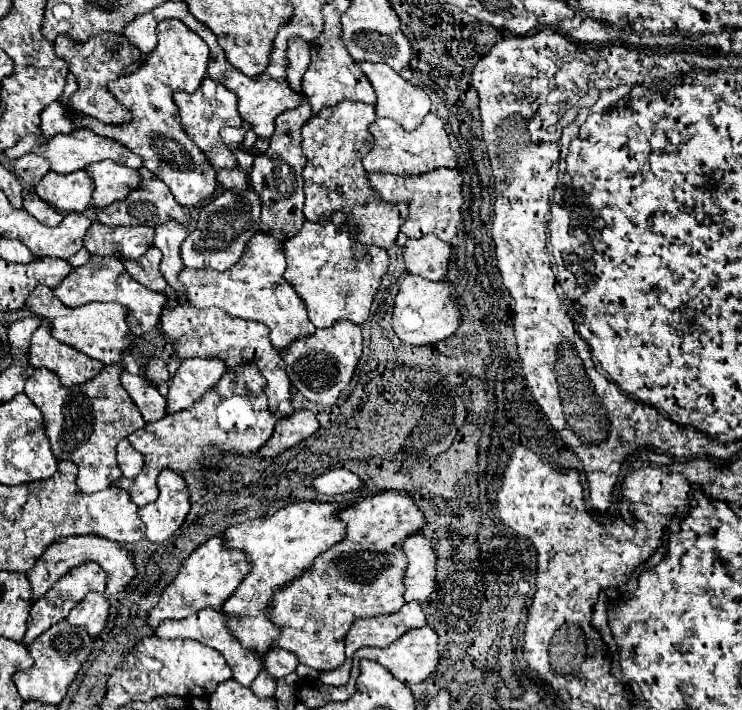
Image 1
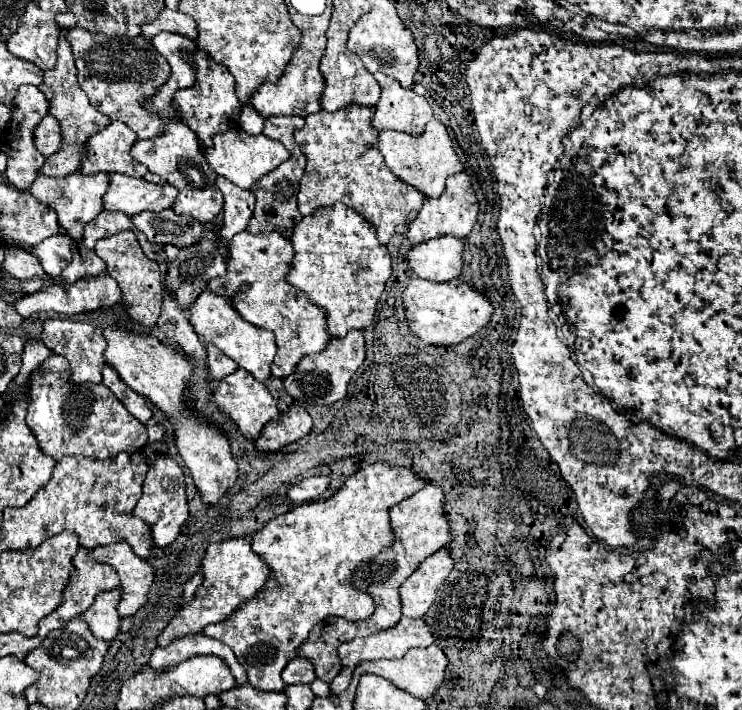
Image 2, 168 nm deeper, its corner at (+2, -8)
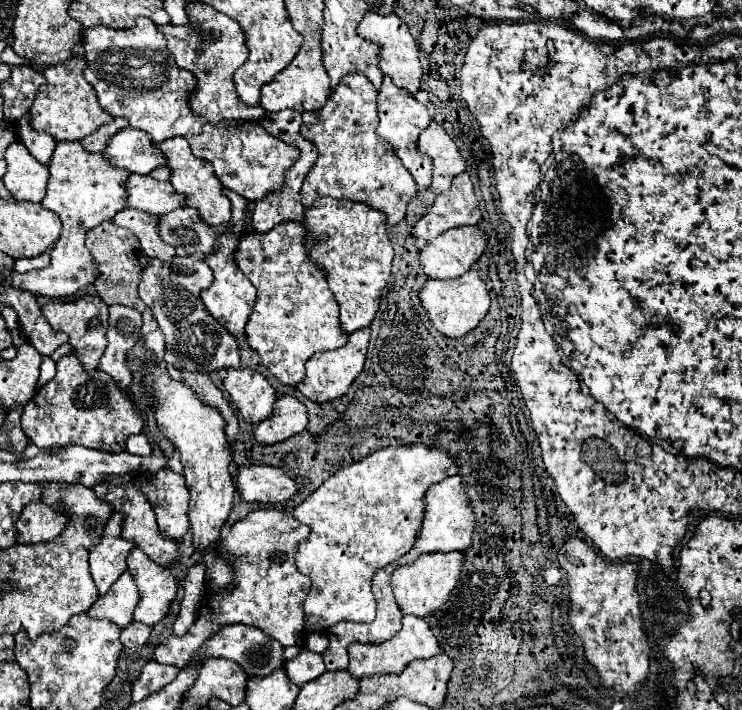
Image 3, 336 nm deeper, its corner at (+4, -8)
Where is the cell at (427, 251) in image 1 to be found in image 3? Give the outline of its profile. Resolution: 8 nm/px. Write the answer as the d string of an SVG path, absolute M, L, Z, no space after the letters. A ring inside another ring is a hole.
M460 226L440 234L428 242L420 252L420 264L428 278L456 278L470 270L470 266L486 250L488 236L478 226Z

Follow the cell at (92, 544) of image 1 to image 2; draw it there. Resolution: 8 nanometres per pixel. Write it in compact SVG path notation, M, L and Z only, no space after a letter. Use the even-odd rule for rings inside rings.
M126 542L96 546L90 550L90 556L96 562L110 564L116 570L120 578L120 588L122 588L122 596L118 604L120 616L136 614L136 610L148 600L146 594L154 580L152 566L146 560L138 558L132 552L132 548L128 548Z

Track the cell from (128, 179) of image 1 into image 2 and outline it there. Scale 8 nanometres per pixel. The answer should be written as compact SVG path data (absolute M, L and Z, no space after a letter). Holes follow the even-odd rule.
M108 174L110 184L104 194L104 210L124 212L134 216L142 210L160 212L170 208L176 198L176 188L170 184L150 184L144 178L128 178L124 174Z

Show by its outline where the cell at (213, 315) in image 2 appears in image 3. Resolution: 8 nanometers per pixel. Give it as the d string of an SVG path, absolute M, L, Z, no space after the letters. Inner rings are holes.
M226 190L226 196L230 196L230 202L234 206L234 214L232 214L232 220L226 228L226 232L220 236L220 244L218 244L218 250L214 250L210 256L206 256L206 264L210 266L210 270L214 272L214 282L208 290L204 290L200 294L202 302L206 304L208 312L218 318L218 322L232 334L236 336L238 340L244 338L244 326L250 318L250 312L252 312L252 306L254 306L254 300L256 300L256 288L250 284L250 280L246 280L246 276L238 270L236 262L232 260L232 252L236 250L236 244L238 240L242 238L244 234L244 210L246 210L246 204L248 200L244 200L242 196L234 194L234 192L228 192Z

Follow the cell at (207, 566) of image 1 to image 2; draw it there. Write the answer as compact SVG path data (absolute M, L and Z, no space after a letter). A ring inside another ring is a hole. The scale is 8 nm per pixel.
M244 536L244 538L232 538L232 540L218 542L218 544L210 544L202 558L200 572L204 572L204 580L202 580L200 588L194 592L194 598L186 606L182 606L176 612L176 616L168 622L168 626L160 632L158 646L164 648L174 638L180 638L184 634L202 632L208 624L220 622L226 616L230 616L240 602L252 598L258 590L264 588L270 568L260 560L258 554L252 552L250 536Z

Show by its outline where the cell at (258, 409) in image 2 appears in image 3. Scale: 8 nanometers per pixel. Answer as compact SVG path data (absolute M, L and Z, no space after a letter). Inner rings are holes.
M232 368L228 370L224 388L240 408L246 422L258 424L270 416L276 400L274 388L260 372L250 368Z

